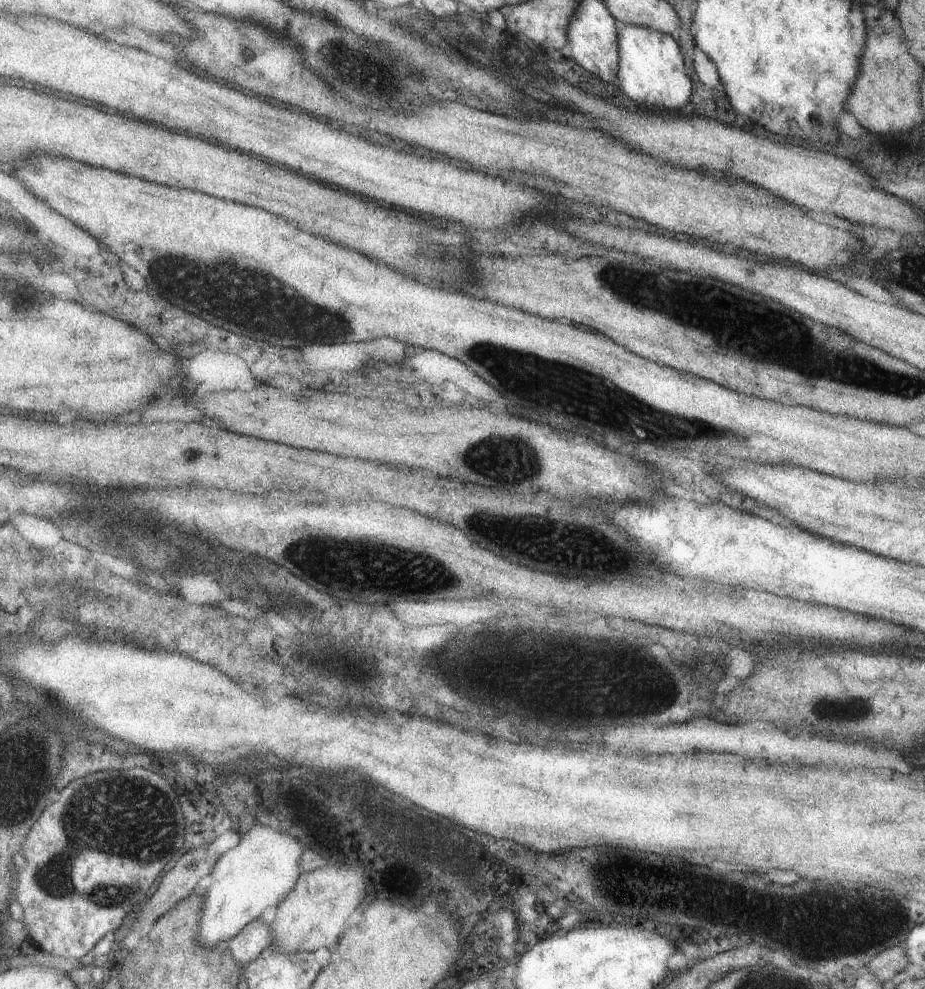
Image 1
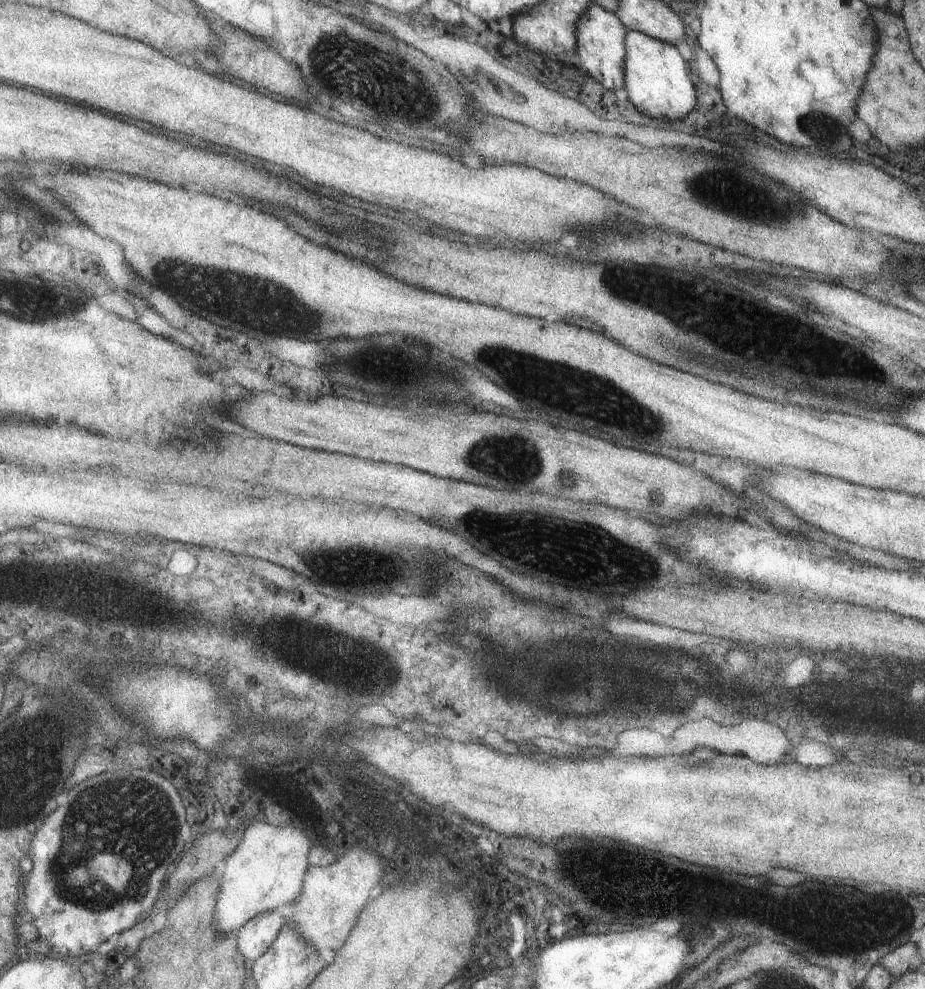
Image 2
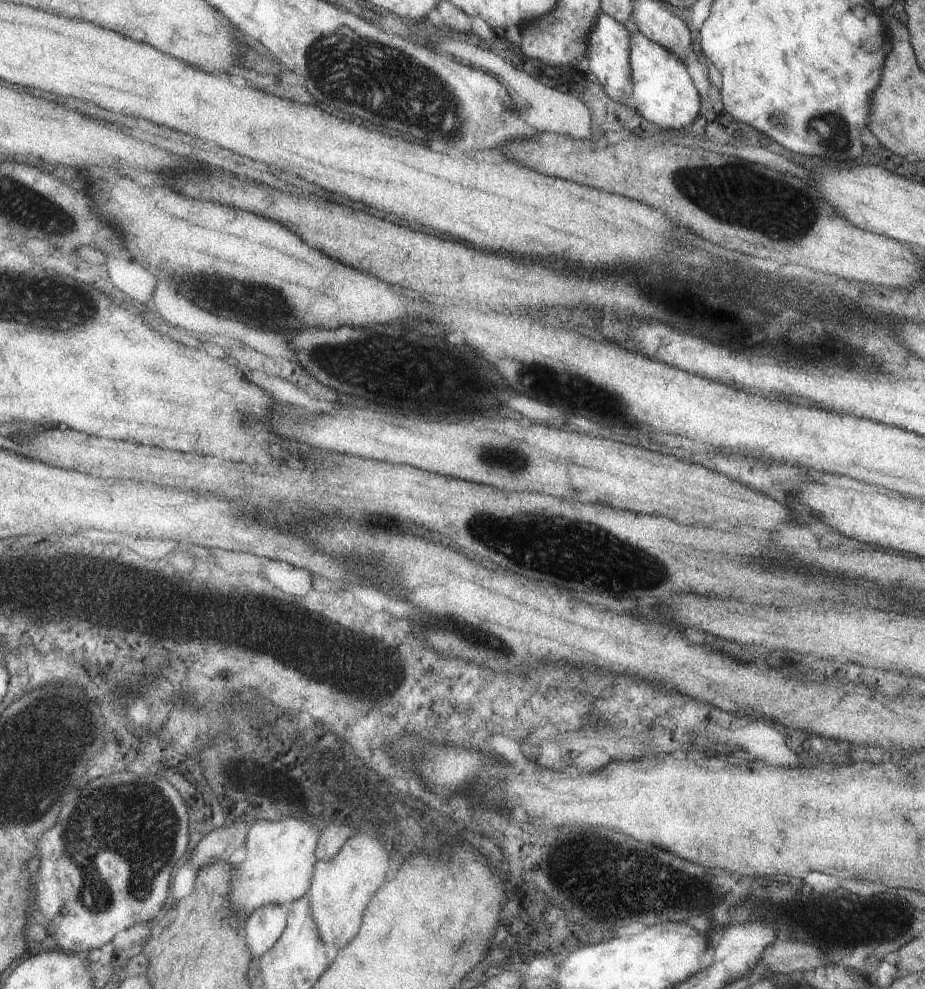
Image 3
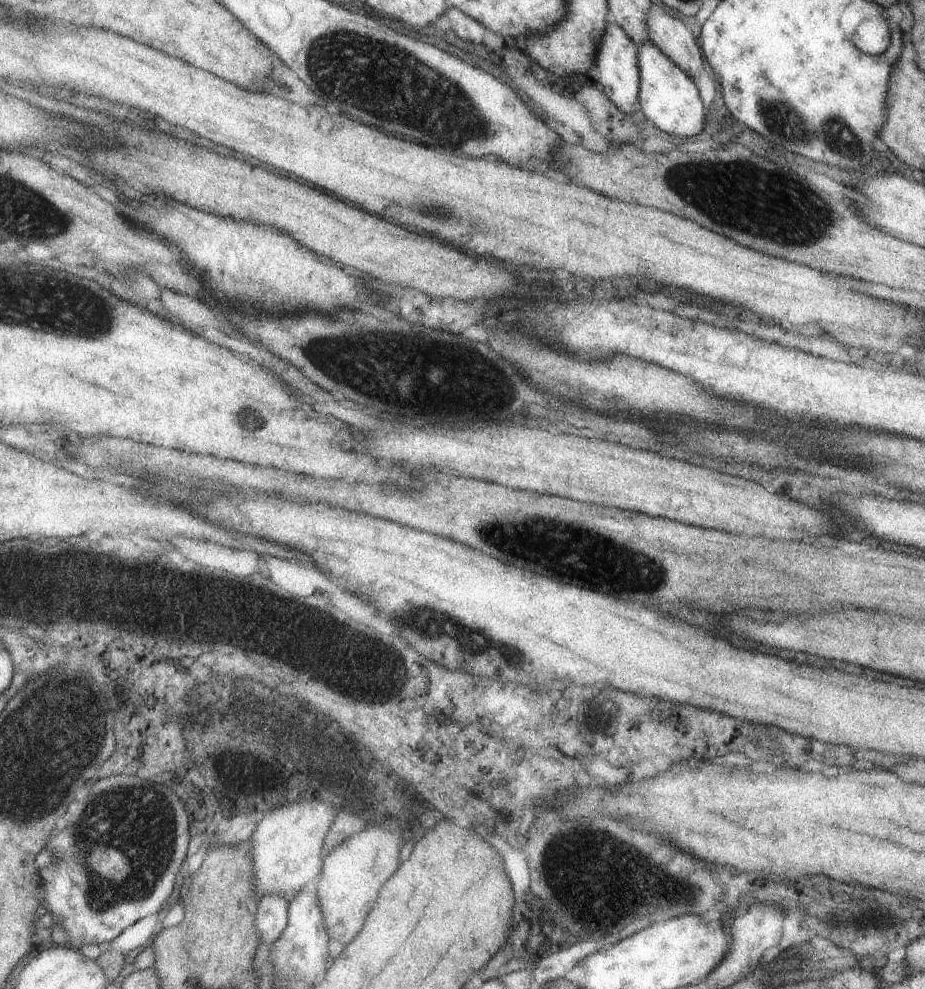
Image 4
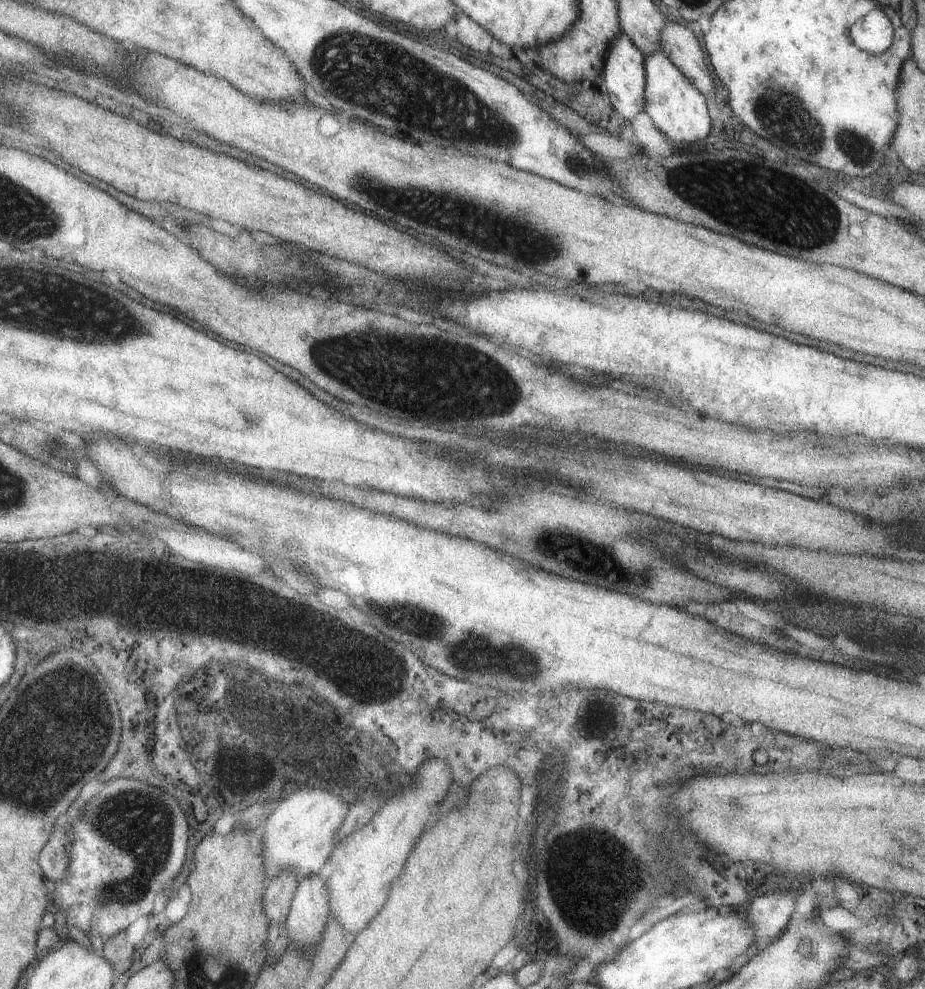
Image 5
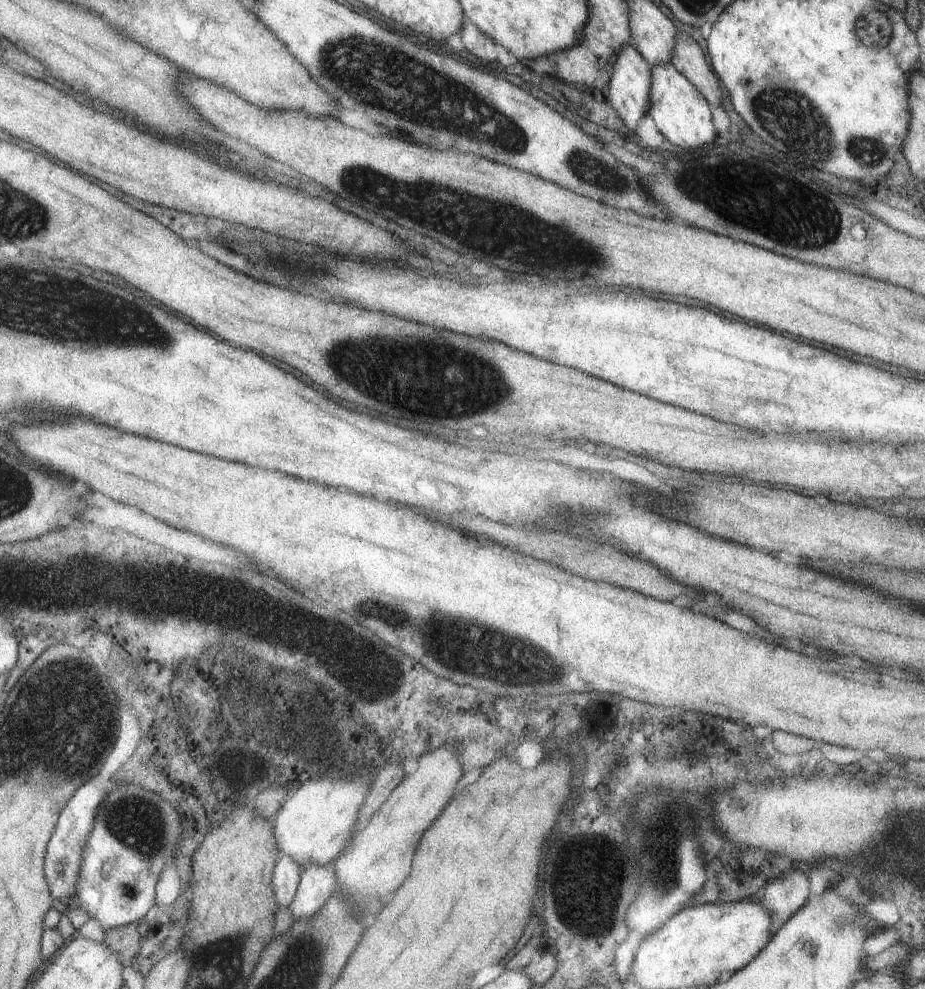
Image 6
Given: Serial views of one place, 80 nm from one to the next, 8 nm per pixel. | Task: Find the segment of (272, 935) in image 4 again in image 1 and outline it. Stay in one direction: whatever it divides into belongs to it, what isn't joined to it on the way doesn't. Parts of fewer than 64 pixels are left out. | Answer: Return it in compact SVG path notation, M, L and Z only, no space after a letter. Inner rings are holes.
M253 919L247 923L237 935L228 940L231 956L239 964L247 964L272 942L269 923L261 919Z

